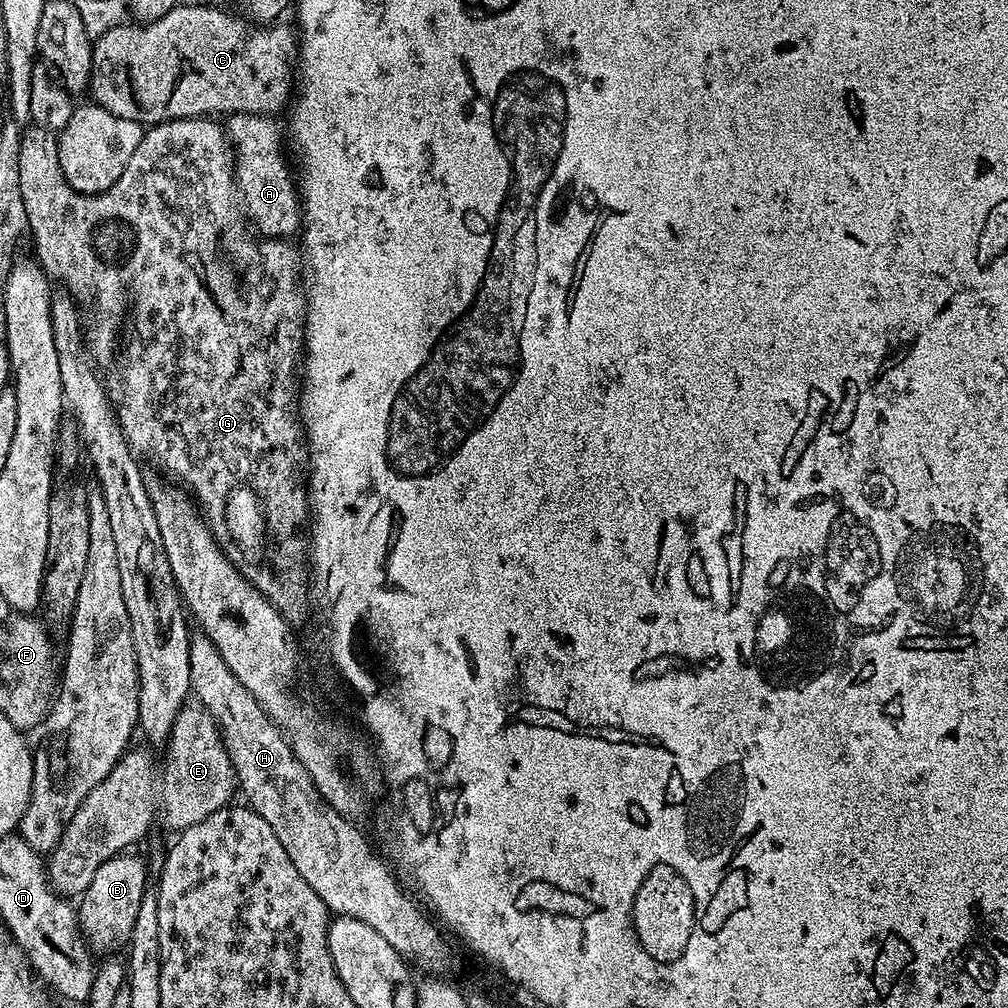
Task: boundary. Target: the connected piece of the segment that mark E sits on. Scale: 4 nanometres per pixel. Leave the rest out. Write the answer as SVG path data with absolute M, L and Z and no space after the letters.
M185 703L183 710L178 714L163 749L164 765L160 768L160 776L156 773L156 764L152 761L151 754L135 748L125 752L106 779L94 786L90 794L86 794L82 806L78 806L74 818L70 818L70 822L64 827L58 846L47 857L48 879L52 887L65 898L79 897L86 890L86 886L90 886L90 878L94 878L102 862L106 862L111 856L121 855L125 850L131 849L128 848L131 844L138 843L147 834L159 808L161 818L170 827L183 830L202 822L202 818L210 818L210 814L214 814L218 809L229 807L231 800L228 799L234 794L237 795L235 766L231 764L220 728L215 718L199 703Z

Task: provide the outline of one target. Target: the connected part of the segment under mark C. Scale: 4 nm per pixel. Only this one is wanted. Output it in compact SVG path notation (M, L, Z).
M177 3L162 18L150 20L144 23L125 22L115 24L100 36L95 37L92 45L92 83L90 85L90 96L95 103L101 104L110 114L118 114L118 118L130 118L137 120L142 126L162 124L166 120L190 120L193 118L212 118L215 112L231 114L234 112L249 112L250 114L262 114L271 116L279 113L279 108L289 103L294 92L294 65L298 60L298 36L284 25L284 22L276 22L271 26L253 26L247 19L235 20L228 12L220 8L207 8L204 4Z

